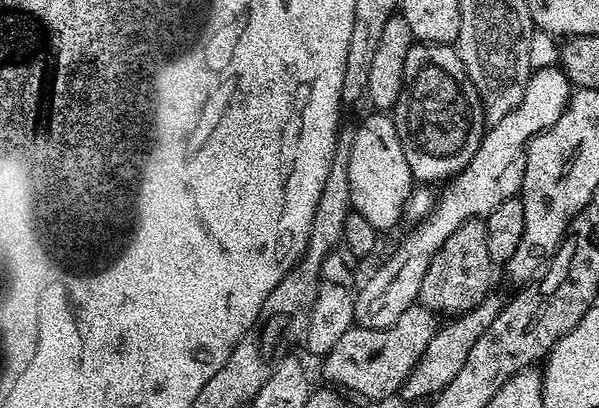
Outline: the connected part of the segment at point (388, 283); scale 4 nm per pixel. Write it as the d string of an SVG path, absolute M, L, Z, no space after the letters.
M552 65L539 68L530 74L529 84L519 105L515 105L515 109L511 109L511 113L507 113L507 117L503 117L503 121L492 124L486 130L475 157L462 171L457 172L448 180L447 186L449 188L442 195L436 196L428 217L420 220L414 226L417 228L398 245L393 256L362 285L361 292L359 290L356 292L356 326L367 329L387 329L396 319L403 317L405 310L418 302L419 285L423 285L423 276L427 273L427 265L431 265L431 257L435 257L435 253L439 253L439 249L443 249L443 241L447 241L447 237L451 237L451 233L455 233L455 229L459 229L459 225L463 225L468 219L480 219L489 215L491 209L503 205L503 201L514 198L520 192L525 164L519 160L522 158L525 148L529 146L529 140L538 135L540 131L545 131L551 125L555 125L555 121L559 121L566 105L569 104L570 94L569 78L562 73L560 66Z

